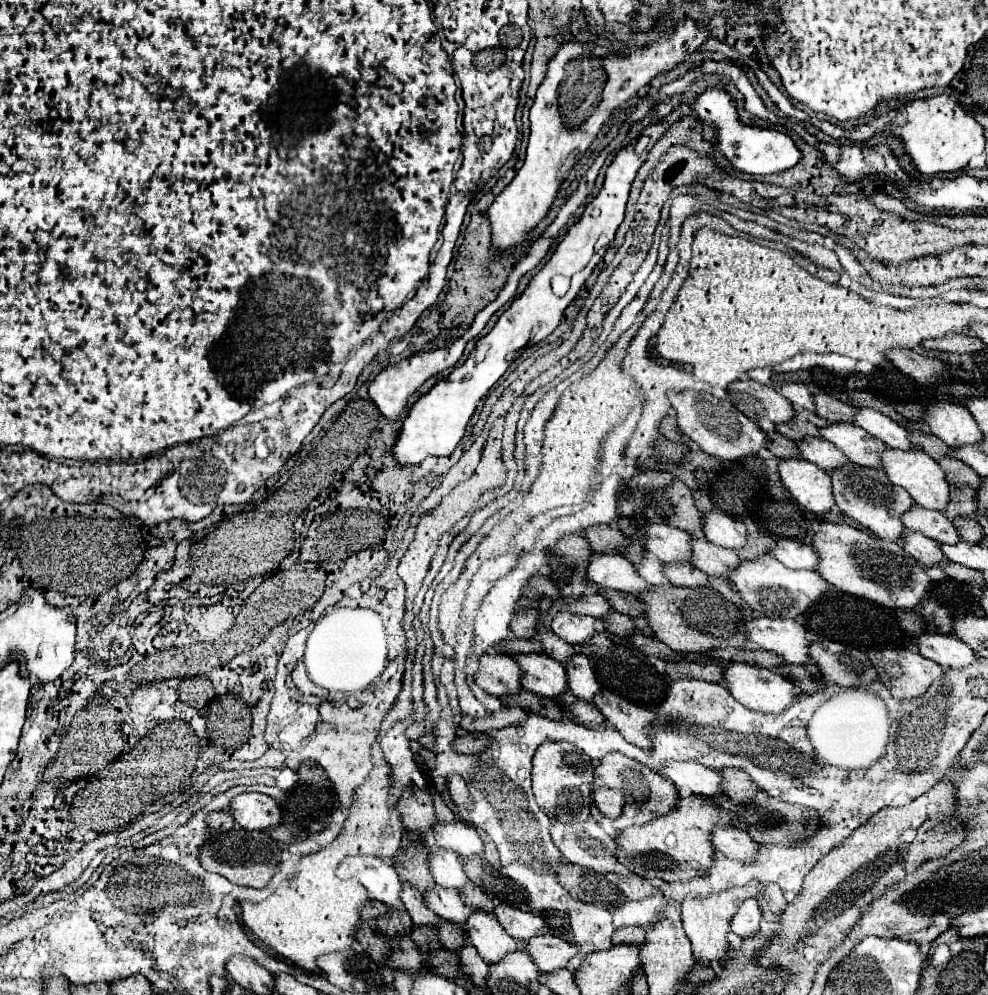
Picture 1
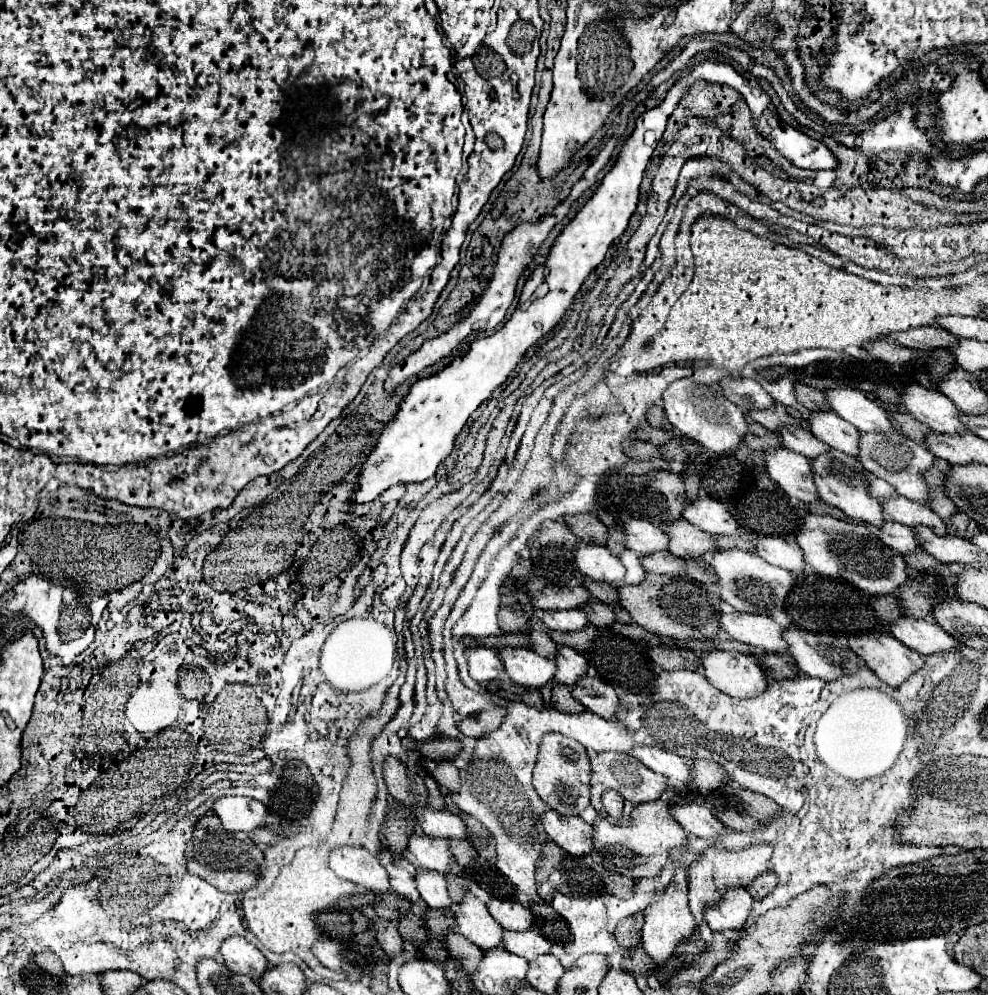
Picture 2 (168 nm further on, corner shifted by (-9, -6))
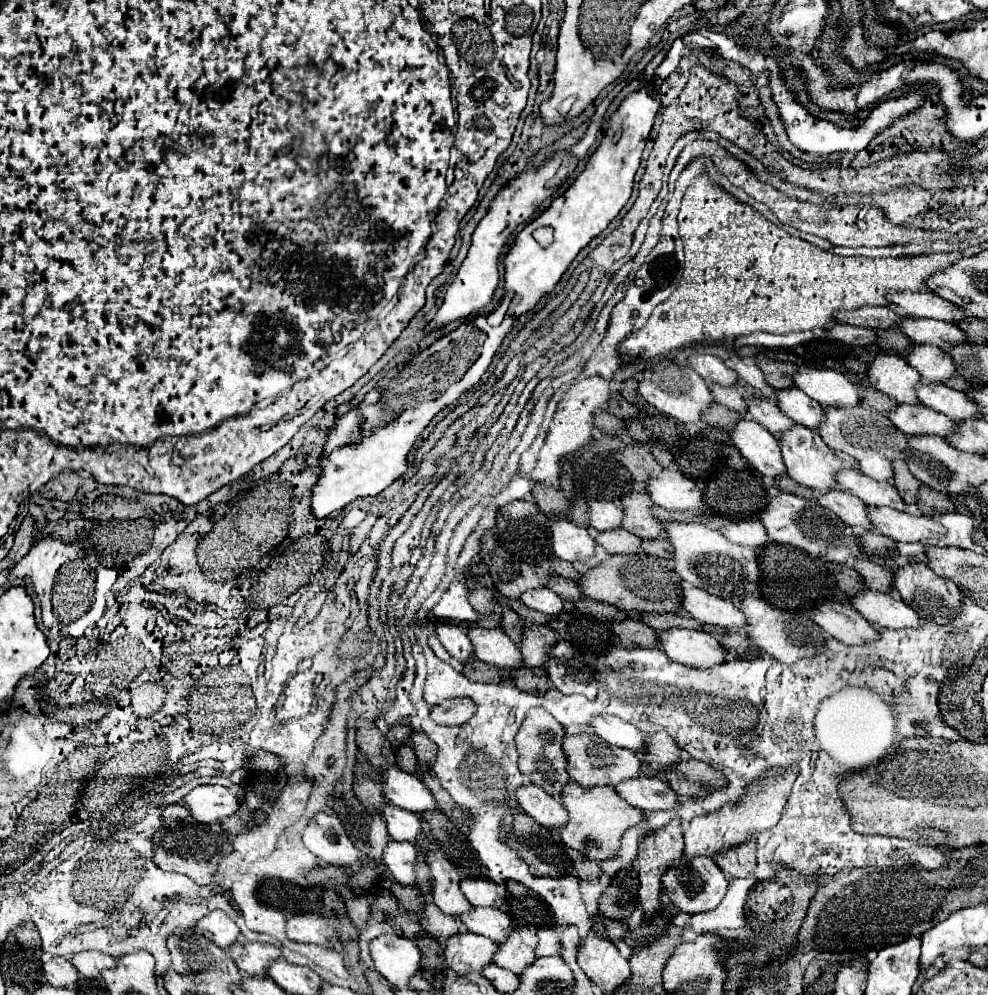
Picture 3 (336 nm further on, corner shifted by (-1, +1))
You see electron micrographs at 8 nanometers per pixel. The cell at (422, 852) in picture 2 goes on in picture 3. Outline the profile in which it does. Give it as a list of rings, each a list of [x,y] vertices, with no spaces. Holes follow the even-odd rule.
[[[389,802],[381,808],[381,814],[387,822],[387,832],[393,840],[413,844],[417,840],[417,836],[421,834],[421,820],[417,818],[417,814],[407,812]]]

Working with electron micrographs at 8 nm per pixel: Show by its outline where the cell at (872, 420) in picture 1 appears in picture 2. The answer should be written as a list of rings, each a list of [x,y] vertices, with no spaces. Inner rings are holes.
[[[855,389],[827,391],[827,401],[839,417],[843,417],[851,425],[855,425],[859,431],[865,431],[865,433],[895,431],[889,413]]]

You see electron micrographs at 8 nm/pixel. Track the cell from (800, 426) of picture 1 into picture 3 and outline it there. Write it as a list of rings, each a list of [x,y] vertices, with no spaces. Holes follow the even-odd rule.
[[[707,382],[709,384],[709,390],[713,394],[713,400],[739,412],[739,414],[745,414],[747,412],[747,404],[745,404],[745,398],[743,394],[737,390],[737,388],[727,388],[727,386],[719,386],[719,384],[713,384],[713,382]]]

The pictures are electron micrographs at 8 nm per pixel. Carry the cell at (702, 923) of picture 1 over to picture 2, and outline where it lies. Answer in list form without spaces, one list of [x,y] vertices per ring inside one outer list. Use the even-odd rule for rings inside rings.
[[[759,845],[759,847],[749,847],[739,853],[733,851],[723,851],[719,847],[709,847],[697,863],[689,867],[689,909],[691,915],[695,917],[697,925],[705,923],[705,913],[709,907],[719,907],[721,899],[729,889],[743,887],[749,889],[749,885],[767,871],[769,859],[771,859],[773,849],[769,845]]]

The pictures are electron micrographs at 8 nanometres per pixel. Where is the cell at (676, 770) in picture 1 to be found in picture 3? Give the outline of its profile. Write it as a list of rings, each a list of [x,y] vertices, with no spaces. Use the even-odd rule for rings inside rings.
[[[607,714],[593,716],[591,718],[591,728],[599,738],[603,738],[609,744],[629,748],[637,754],[641,754],[643,748],[645,748],[645,734],[639,732],[633,724],[623,722],[617,716],[607,716]]]

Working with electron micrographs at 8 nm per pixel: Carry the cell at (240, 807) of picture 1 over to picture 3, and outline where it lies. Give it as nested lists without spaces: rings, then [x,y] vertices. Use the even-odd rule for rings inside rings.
[[[203,784],[193,788],[185,798],[185,806],[189,808],[191,816],[195,816],[201,824],[219,822],[225,816],[233,816],[239,808],[239,800],[223,786]]]

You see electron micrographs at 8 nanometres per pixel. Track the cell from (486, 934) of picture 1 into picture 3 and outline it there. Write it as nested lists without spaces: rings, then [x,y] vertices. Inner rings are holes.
[[[435,846],[425,850],[423,856],[431,872],[435,904],[449,916],[459,916],[459,912],[467,912],[471,904],[459,888],[459,872],[453,868],[453,864]]]

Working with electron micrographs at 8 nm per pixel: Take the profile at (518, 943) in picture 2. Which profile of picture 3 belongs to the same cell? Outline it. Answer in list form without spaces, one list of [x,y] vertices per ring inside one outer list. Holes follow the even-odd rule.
[[[495,906],[485,908],[471,908],[459,916],[461,924],[473,932],[491,938],[493,942],[505,940],[511,934],[511,918]]]

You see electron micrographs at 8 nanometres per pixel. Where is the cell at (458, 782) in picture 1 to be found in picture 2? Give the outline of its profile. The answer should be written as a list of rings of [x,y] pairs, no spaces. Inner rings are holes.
[[[441,761],[441,763],[437,763],[437,769],[433,771],[433,777],[437,779],[439,785],[447,787],[451,793],[459,793],[461,777],[459,777],[459,771],[453,767],[451,761]]]

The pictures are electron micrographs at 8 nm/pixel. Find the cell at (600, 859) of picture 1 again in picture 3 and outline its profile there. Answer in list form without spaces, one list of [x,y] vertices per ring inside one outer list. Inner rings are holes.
[[[527,782],[515,790],[515,798],[519,806],[541,826],[553,830],[561,828],[567,822],[567,810],[561,802],[557,802],[551,794],[547,794],[543,788],[537,788],[535,784]]]

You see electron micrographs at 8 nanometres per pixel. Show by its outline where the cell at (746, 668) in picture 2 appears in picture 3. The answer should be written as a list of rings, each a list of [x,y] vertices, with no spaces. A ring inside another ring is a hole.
[[[671,628],[665,632],[657,632],[657,636],[659,636],[659,648],[671,660],[687,664],[689,668],[707,670],[727,660],[725,648],[709,632]]]

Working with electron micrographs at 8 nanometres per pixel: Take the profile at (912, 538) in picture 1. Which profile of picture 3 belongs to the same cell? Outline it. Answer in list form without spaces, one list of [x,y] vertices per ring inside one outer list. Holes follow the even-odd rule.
[[[829,490],[825,494],[815,494],[815,502],[827,510],[831,510],[837,518],[841,518],[847,526],[857,526],[865,530],[873,530],[867,524],[867,506],[849,492],[843,490]]]

